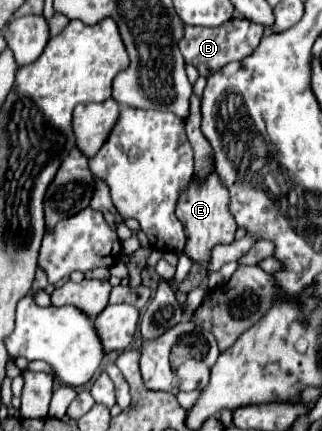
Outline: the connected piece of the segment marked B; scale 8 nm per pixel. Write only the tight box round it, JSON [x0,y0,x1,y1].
[180,18,262,76]

